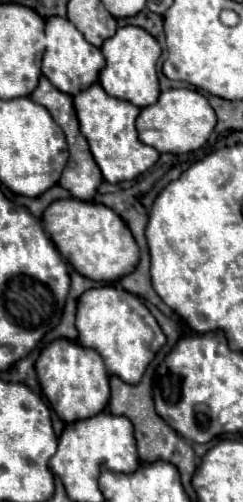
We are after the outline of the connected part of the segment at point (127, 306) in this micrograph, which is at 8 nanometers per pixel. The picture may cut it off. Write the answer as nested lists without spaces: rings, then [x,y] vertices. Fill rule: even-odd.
[[[120,285],[94,287],[82,293],[78,299],[76,329],[78,343],[82,343],[82,347],[94,347],[102,355],[108,369],[108,387],[111,376],[120,377],[124,383],[138,385],[148,363],[166,343],[166,335],[148,307],[136,295],[122,291]]]

